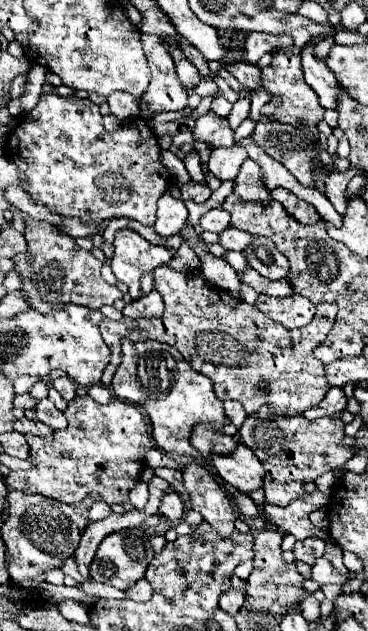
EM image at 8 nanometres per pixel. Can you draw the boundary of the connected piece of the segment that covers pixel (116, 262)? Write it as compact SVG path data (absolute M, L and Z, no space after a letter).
M125 229L115 233L111 269L115 277L129 287L129 295L133 299L139 299L139 281L143 273L149 273L159 265L167 265L171 257L171 249L151 245L139 233Z

